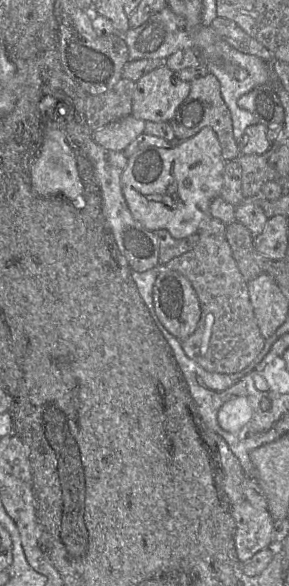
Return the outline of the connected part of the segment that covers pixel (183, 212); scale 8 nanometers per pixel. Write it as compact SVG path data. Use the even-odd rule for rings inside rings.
M204 127L187 140L176 141L170 148L140 148L128 158L121 176L122 192L132 217L146 229L165 229L174 238L185 238L197 233L200 225L211 216L211 202L220 196L224 183L225 163L217 135L210 127Z

